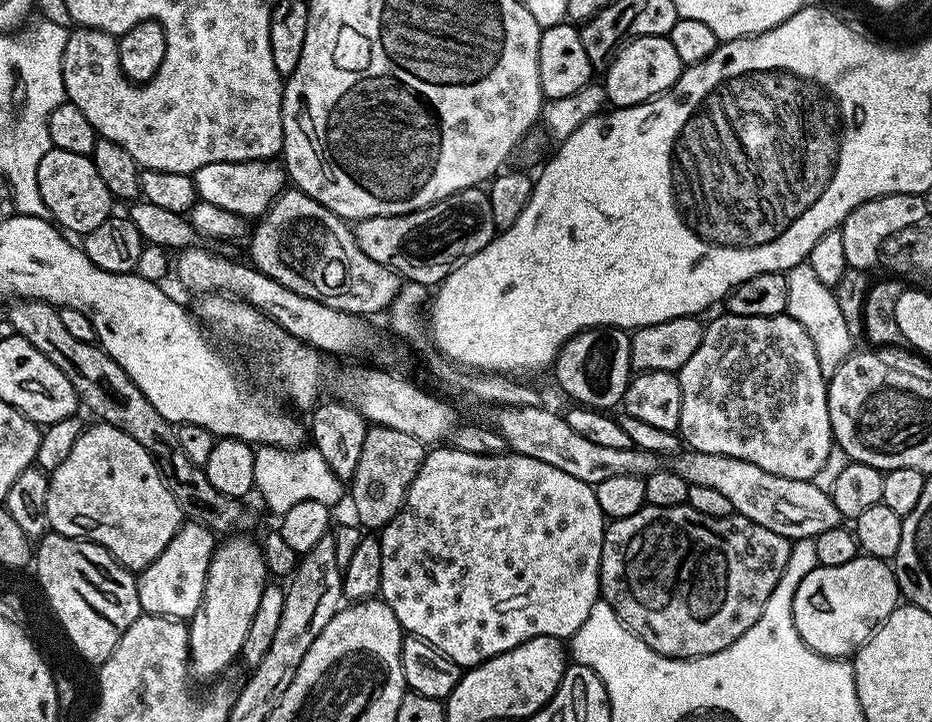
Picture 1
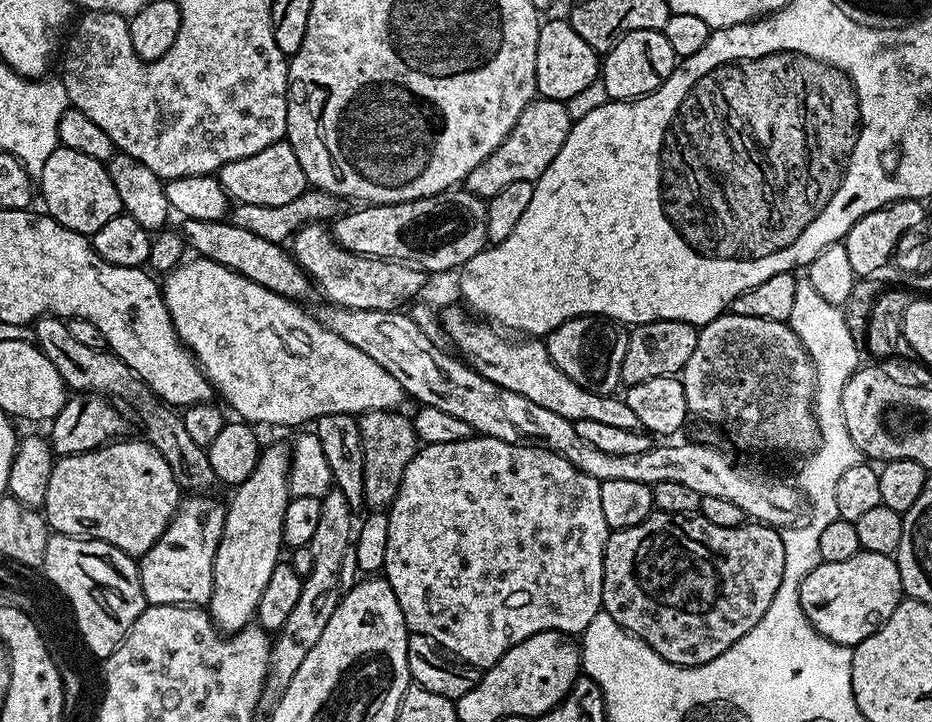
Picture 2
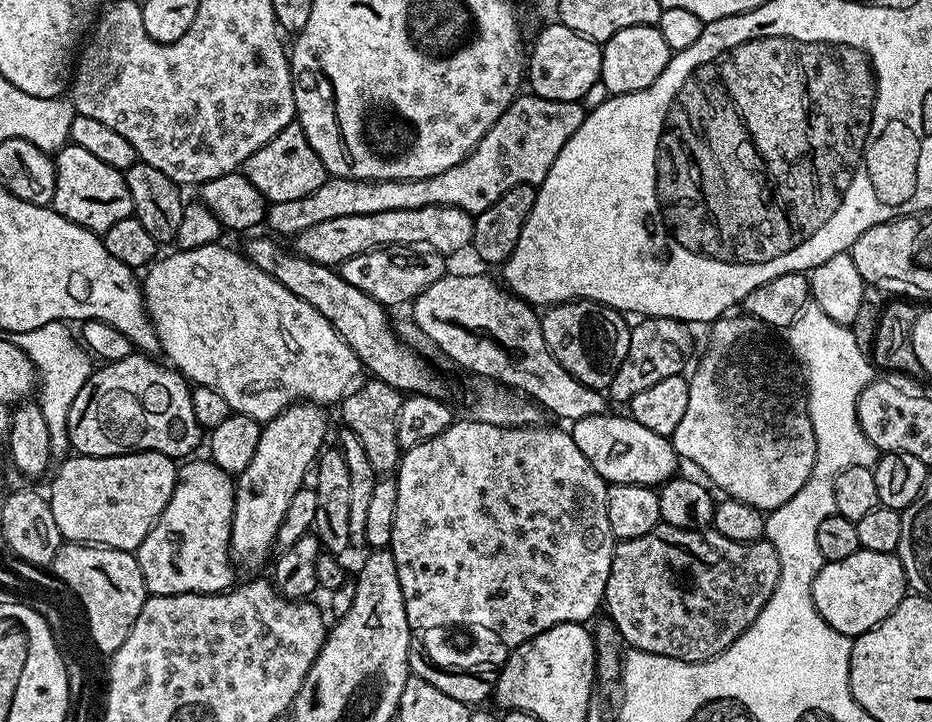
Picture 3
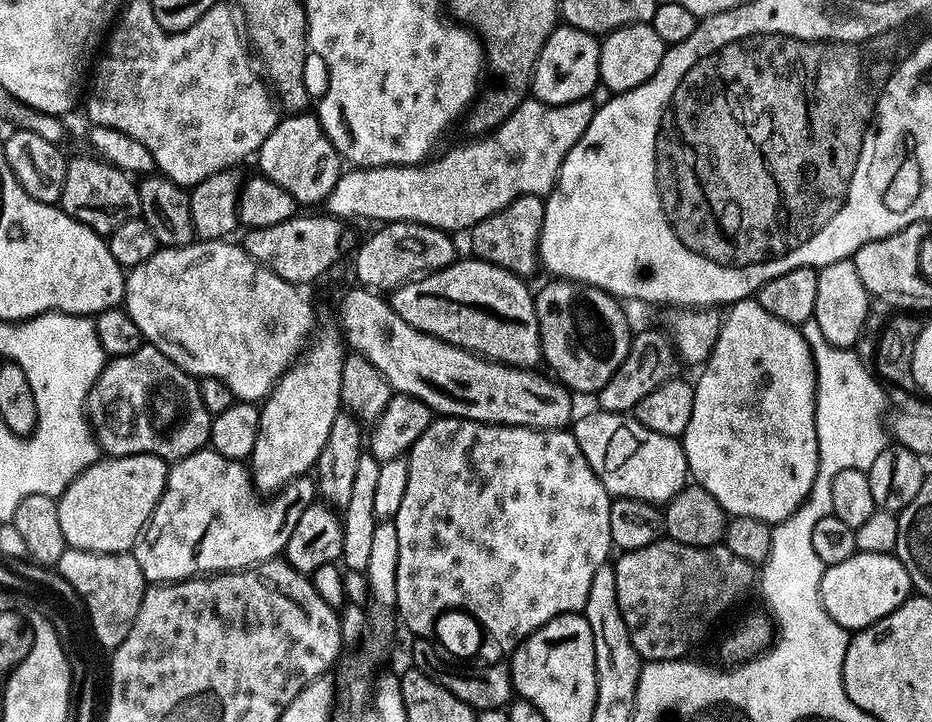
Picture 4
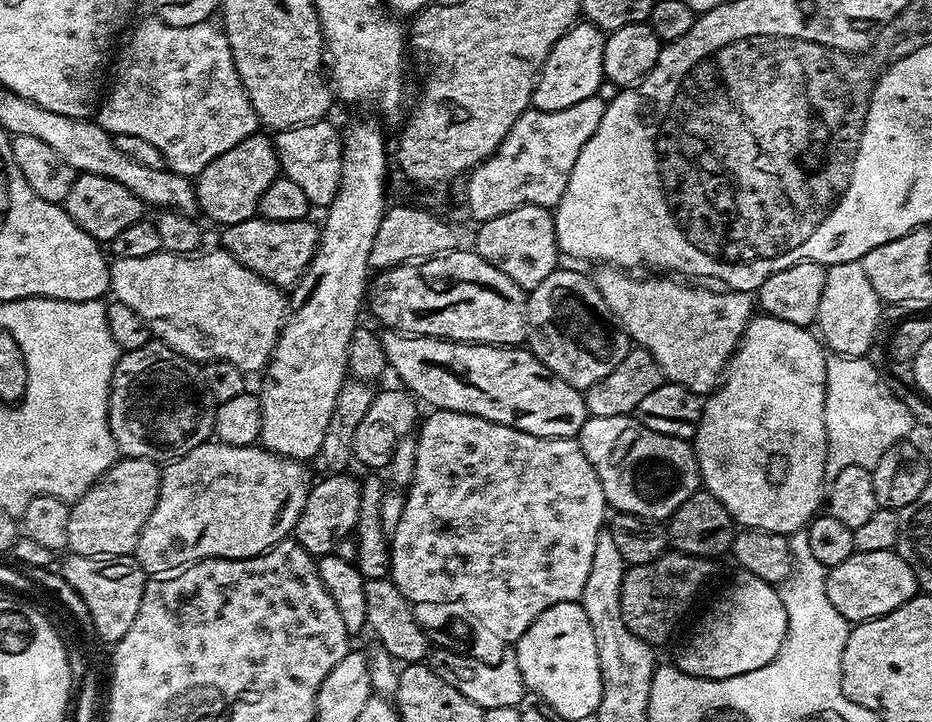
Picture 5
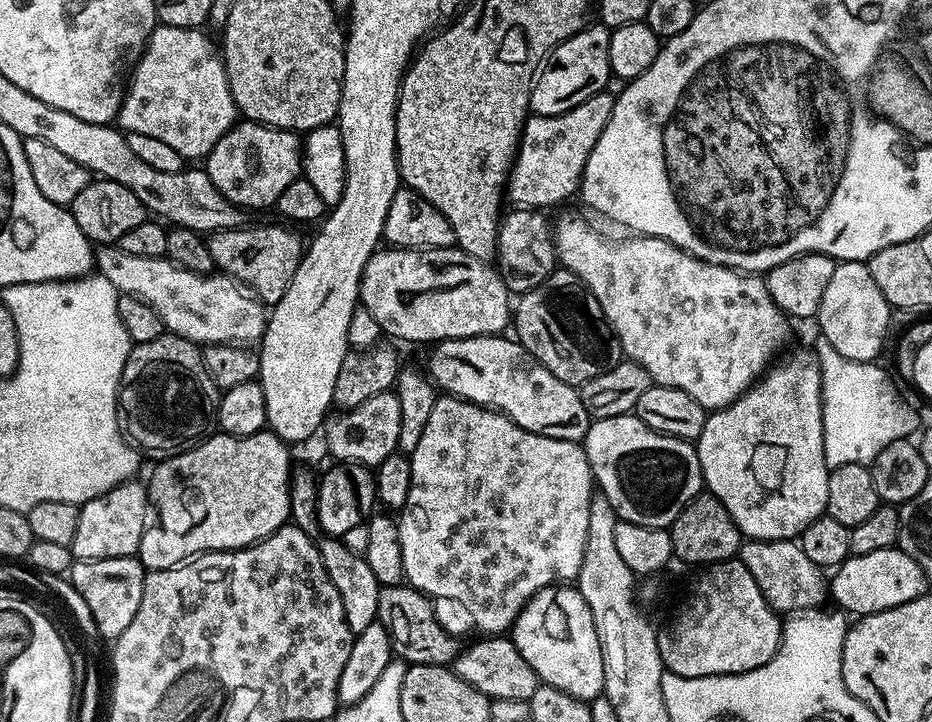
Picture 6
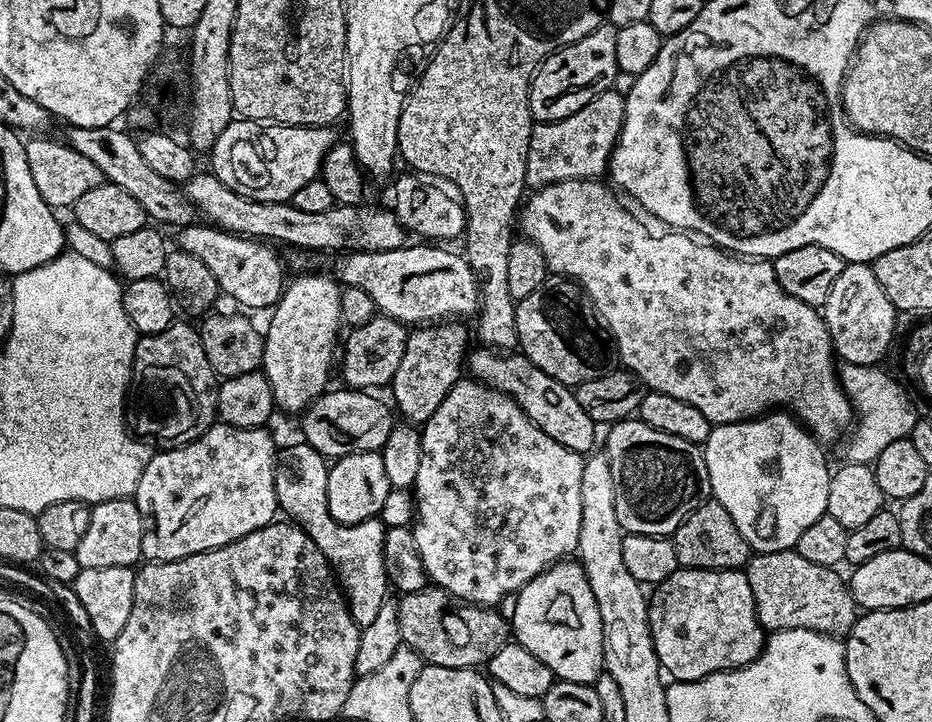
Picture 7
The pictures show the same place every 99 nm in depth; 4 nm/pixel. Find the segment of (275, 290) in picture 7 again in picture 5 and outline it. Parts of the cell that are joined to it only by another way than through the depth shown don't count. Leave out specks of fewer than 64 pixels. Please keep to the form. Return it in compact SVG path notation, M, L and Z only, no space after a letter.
M253 218L246 222L234 222L223 229L220 236L219 247L229 252L246 270L258 274L264 280L269 280L275 288L291 290L304 276L304 272L310 266L310 262L316 253L316 247L320 245L320 228L311 224L311 219L300 221L270 221L263 218Z

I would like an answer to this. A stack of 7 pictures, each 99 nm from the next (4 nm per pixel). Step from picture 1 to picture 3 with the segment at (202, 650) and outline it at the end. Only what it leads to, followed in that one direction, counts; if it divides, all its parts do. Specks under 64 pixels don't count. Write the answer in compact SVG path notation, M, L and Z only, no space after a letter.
M311 402L291 404L286 410L282 410L275 416L273 420L267 421L267 423L261 427L260 437L258 438L258 450L254 450L254 458L250 461L250 466L246 466L246 470L242 470L234 480L236 485L236 497L234 498L234 514L232 515L232 547L230 551L233 561L235 561L239 567L241 564L244 568L256 568L267 558L268 551L273 551L276 543L276 535L282 526L282 522L286 518L286 510L290 510L290 502L294 502L294 494L298 494L298 490L305 487L304 475L315 465L316 457L320 455L322 449L325 447L326 441L324 441L324 435L328 432L328 416L324 412L327 411L325 411L321 405Z

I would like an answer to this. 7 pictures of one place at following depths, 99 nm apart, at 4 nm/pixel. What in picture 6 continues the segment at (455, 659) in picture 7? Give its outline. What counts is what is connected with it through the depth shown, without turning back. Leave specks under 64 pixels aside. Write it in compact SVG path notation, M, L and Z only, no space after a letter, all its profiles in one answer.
M395 584L389 588L381 587L378 594L378 614L376 619L390 634L393 653L408 664L451 665L462 651L459 644L442 625L436 621L436 612L432 609L433 601L404 584Z

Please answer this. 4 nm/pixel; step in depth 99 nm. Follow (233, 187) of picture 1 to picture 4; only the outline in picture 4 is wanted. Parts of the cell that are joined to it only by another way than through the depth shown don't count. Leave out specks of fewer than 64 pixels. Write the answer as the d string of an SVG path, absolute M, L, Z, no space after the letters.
M311 111L288 114L274 126L270 138L262 142L258 153L259 175L277 183L291 194L297 205L319 205L334 190L342 171L342 161L336 147L326 138L320 120Z

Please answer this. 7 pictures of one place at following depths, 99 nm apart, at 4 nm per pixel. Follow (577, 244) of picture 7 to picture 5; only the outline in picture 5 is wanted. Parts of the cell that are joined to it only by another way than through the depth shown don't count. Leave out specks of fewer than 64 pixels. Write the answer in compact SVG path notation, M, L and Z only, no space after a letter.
M600 266L597 267L597 272L594 272L594 279L596 281L596 289L598 294L602 294L602 298L606 302L606 306L612 312L613 316L616 317L616 323L623 328L624 333L627 334L629 341L633 345L650 350L650 354L658 362L658 366L664 371L665 377L673 384L681 384L686 386L692 392L696 393L697 396L704 398L709 394L716 391L724 374L724 369L728 366L728 360L736 353L736 345L739 344L742 334L744 333L744 327L748 325L749 320L754 315L754 300L751 295L747 292L734 292L731 290L719 290L715 292L712 288L695 288L695 283L692 282L681 282L676 278L665 278L660 274L648 274L652 276L636 276L640 274L633 274L631 271L617 268L615 266Z

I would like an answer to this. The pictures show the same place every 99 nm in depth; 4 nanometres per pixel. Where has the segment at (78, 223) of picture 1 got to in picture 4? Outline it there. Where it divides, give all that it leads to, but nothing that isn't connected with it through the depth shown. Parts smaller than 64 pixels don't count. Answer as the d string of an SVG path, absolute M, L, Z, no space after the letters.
M87 155L68 160L66 182L62 186L58 207L90 230L107 234L118 230L122 222L130 222L139 217L138 184L129 173L118 170L95 155Z

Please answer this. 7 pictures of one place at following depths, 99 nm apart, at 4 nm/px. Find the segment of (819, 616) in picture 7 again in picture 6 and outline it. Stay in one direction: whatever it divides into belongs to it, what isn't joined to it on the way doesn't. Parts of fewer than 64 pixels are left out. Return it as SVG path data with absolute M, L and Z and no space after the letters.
M749 540L740 545L738 559L754 574L754 582L758 582L758 590L766 598L766 602L777 614L799 614L812 610L823 596L826 596L825 573L806 554L802 554L796 540Z

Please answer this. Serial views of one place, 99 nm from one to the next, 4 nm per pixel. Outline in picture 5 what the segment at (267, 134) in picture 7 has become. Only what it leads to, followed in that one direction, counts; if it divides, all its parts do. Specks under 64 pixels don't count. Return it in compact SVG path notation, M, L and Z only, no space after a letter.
M257 134L230 146L226 154L218 154L206 170L195 177L196 199L200 201L200 212L208 215L219 226L234 222L246 222L259 213L260 199L272 182L281 175L280 160L276 157L276 145L263 134Z

